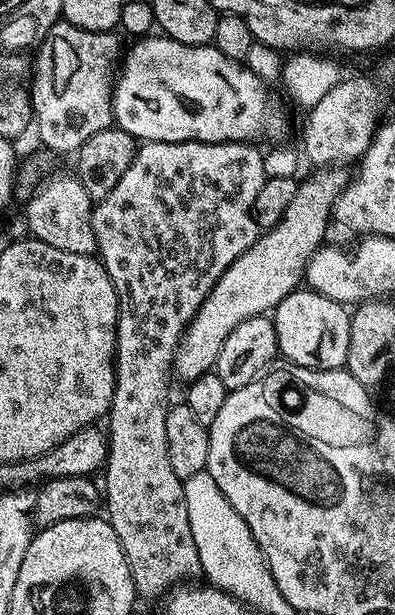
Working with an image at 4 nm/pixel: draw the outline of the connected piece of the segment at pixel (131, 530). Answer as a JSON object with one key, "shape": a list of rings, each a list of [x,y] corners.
{"shape":[[[147,141],[137,146],[132,163],[128,167],[128,171],[124,171],[124,175],[120,175],[120,183],[116,183],[116,187],[112,187],[112,191],[108,191],[108,195],[103,201],[97,202],[93,206],[90,215],[90,226],[92,227],[92,235],[96,235],[96,256],[101,261],[103,267],[108,271],[108,275],[112,279],[112,287],[116,287],[116,299],[118,300],[118,318],[116,319],[116,351],[114,352],[114,374],[116,375],[116,387],[112,395],[112,403],[110,404],[110,412],[108,414],[108,422],[110,421],[110,429],[108,428],[108,452],[106,454],[106,463],[104,466],[104,474],[106,473],[106,489],[104,485],[104,513],[108,518],[112,531],[116,531],[116,539],[120,539],[120,547],[124,551],[124,555],[128,559],[128,567],[130,574],[134,580],[134,592],[139,598],[142,597],[158,597],[157,599],[165,598],[166,594],[171,589],[181,586],[183,583],[190,583],[195,580],[202,572],[202,564],[200,563],[200,551],[196,551],[196,543],[192,535],[192,527],[188,523],[188,503],[184,503],[184,487],[182,486],[183,478],[176,475],[176,471],[172,471],[172,462],[168,459],[168,411],[172,404],[170,398],[170,381],[172,382],[172,370],[174,367],[174,356],[178,350],[178,344],[183,335],[186,334],[186,329],[190,326],[191,319],[196,315],[196,311],[200,311],[200,307],[204,303],[204,299],[208,299],[208,295],[216,283],[220,279],[220,275],[224,275],[224,271],[228,271],[228,267],[232,267],[232,263],[236,259],[240,259],[240,255],[244,255],[252,243],[256,243],[256,239],[260,236],[260,230],[256,219],[254,218],[254,204],[256,203],[256,195],[260,195],[260,187],[264,187],[267,175],[264,171],[264,153],[263,150],[258,150],[259,146],[254,143],[244,141],[221,141],[220,143],[204,143],[203,141],[177,141],[176,143],[160,143],[159,141]]]}

